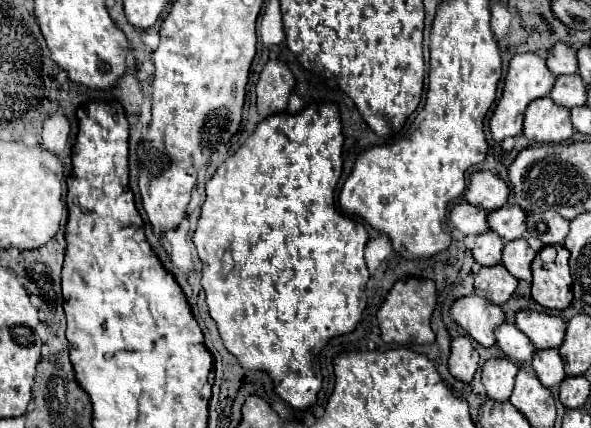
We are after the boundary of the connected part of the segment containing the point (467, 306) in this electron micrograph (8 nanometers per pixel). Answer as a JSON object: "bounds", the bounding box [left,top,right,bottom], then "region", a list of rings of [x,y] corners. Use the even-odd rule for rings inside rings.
{"bounds":[451,295,505,347],"region":[[[477,295],[457,299],[451,307],[451,317],[483,347],[495,345],[495,329],[505,323],[503,309]]]}

